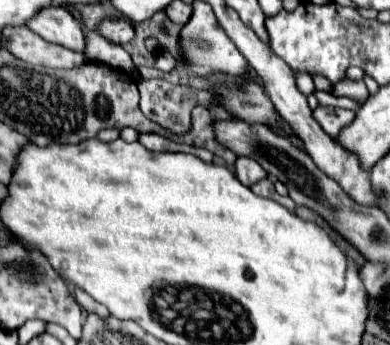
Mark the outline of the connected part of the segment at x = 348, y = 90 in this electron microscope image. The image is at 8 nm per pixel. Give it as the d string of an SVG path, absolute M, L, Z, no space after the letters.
M344 79L342 83L336 83L334 85L334 95L336 97L350 97L350 99L356 99L360 103L364 103L368 99L368 89L364 85L364 81L352 81L352 79Z

